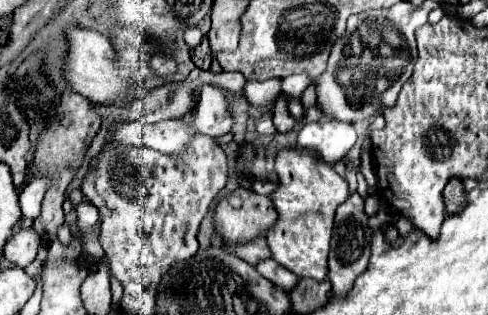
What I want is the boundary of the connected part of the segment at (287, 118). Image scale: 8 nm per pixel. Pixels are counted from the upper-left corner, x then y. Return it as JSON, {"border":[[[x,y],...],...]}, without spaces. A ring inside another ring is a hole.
{"border":[[[281,93],[274,104],[274,126],[280,132],[288,132],[288,130],[292,130],[294,124],[298,124],[290,115],[287,105],[287,96]]]}

